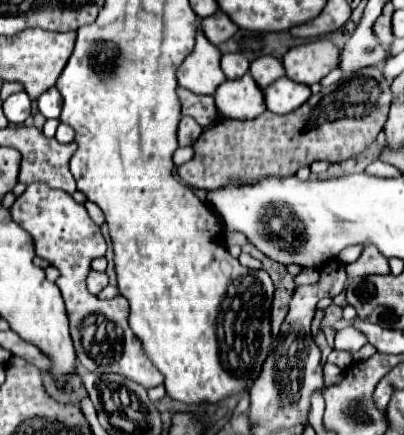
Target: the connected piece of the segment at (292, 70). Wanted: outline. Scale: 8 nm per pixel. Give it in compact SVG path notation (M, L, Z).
M331 40L307 42L283 56L287 78L301 84L315 84L339 64L339 48Z

